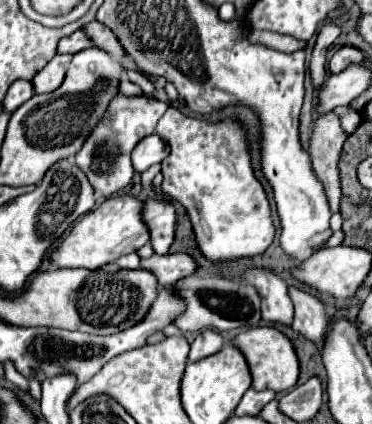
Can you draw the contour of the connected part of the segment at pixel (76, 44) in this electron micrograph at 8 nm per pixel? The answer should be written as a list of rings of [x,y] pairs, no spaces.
[[[78,30],[58,42],[58,54],[76,54],[88,46],[92,46],[92,40],[82,30]]]

